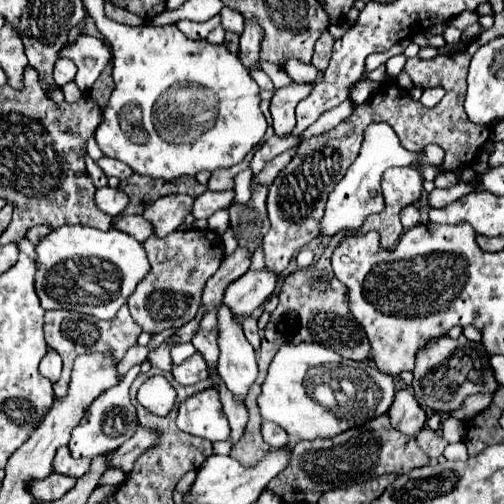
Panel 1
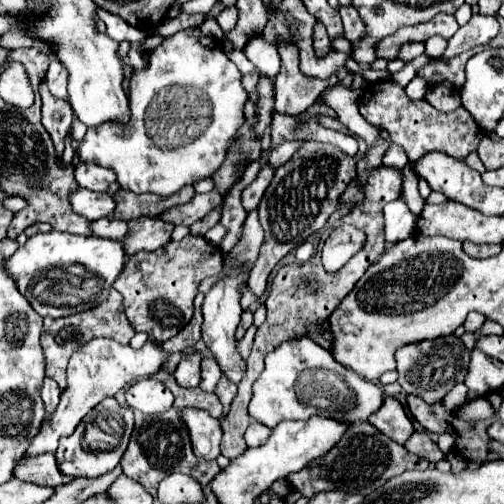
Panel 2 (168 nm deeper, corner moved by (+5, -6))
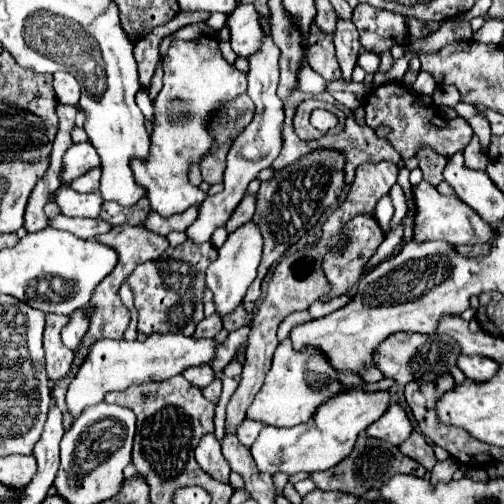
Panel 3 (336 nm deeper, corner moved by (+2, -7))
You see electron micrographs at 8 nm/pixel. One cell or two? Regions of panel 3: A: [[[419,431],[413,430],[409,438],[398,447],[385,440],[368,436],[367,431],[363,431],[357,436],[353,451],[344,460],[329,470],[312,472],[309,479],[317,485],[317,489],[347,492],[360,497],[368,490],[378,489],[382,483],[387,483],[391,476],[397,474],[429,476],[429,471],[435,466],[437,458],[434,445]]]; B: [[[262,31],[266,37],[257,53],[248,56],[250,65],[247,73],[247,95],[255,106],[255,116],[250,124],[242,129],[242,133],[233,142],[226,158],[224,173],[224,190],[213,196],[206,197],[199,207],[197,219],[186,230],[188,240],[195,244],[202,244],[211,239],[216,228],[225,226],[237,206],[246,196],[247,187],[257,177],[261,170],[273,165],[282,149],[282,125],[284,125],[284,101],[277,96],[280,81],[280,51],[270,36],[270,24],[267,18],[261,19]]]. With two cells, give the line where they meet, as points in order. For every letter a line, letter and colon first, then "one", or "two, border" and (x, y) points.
A: two, border (398, 446), (398, 449), (403, 454), (417, 461), (428, 471)
B: one

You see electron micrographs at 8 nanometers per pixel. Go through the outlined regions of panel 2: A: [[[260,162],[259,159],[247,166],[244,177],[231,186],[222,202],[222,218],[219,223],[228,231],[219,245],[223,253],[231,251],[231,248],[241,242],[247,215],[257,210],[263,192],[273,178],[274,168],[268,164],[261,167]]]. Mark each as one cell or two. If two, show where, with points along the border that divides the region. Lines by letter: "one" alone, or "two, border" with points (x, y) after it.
A: two, border (262, 167), (240, 194), (241, 206), (248, 212)

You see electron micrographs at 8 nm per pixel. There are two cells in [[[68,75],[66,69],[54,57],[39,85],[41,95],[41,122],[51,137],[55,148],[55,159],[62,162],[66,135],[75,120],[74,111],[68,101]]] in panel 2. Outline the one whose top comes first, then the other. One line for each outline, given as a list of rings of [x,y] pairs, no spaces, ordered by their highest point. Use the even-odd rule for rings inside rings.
[[[54,57],[50,59],[50,64],[44,76],[45,85],[54,97],[68,100],[68,75],[66,69]]]
[[[45,80],[39,85],[41,95],[41,122],[51,137],[55,148],[55,159],[62,162],[66,135],[75,120],[74,111],[68,100],[54,97],[45,85]]]

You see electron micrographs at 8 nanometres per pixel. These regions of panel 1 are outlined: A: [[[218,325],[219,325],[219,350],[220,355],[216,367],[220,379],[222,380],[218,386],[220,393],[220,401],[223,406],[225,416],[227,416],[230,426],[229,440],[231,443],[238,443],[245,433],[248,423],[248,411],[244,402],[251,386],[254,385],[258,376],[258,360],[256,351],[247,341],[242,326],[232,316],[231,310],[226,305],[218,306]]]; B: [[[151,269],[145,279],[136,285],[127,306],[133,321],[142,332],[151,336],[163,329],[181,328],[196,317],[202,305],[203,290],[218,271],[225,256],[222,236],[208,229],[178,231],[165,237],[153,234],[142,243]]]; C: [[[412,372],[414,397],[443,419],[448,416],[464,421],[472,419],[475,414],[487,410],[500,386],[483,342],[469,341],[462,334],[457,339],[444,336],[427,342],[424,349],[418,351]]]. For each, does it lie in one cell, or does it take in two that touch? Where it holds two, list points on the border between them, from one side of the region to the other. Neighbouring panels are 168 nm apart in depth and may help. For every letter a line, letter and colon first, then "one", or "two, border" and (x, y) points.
A: two, border (221, 381), (232, 396), (243, 404)
B: one
C: two, border (492, 396), (482, 393), (471, 394), (462, 406), (451, 415)

